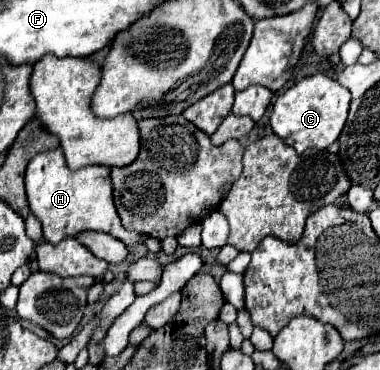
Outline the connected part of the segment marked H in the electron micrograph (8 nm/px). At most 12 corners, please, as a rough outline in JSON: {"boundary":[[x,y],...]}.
{"boundary":[[62,150],[26,168],[44,240],[84,230],[146,244],[114,208],[110,170],[68,170]]}

